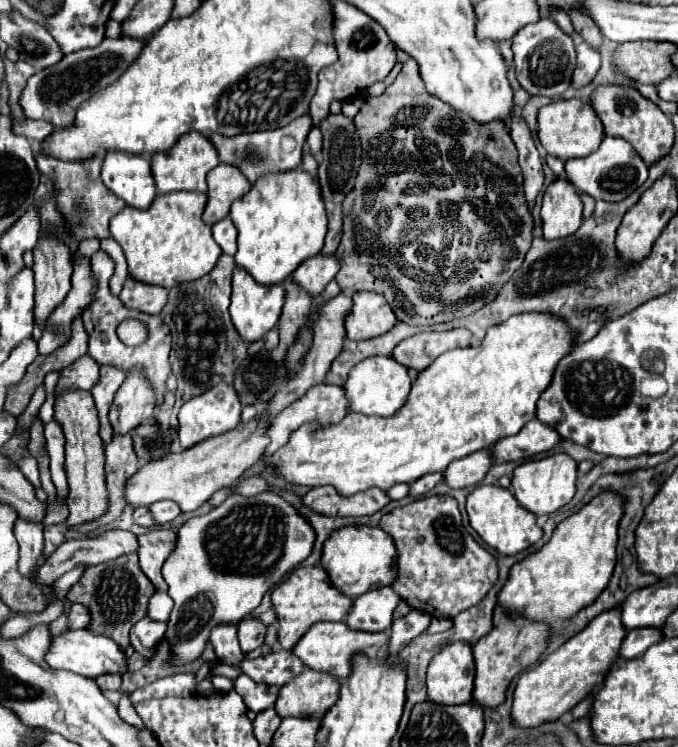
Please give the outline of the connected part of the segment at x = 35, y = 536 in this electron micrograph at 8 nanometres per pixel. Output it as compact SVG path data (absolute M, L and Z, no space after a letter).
M18 517L14 535L20 545L20 559L26 569L34 569L42 561L42 523Z

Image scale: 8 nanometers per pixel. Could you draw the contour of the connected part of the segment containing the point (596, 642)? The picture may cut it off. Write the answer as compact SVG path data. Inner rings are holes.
M618 609L606 611L598 615L584 631L568 639L558 651L548 655L546 661L522 673L514 689L514 703L510 711L512 723L522 729L532 729L544 723L558 721L602 683L604 675L618 659L618 649L624 637L626 629L622 627Z

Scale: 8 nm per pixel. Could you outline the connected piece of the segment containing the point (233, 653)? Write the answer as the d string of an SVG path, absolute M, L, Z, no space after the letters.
M216 625L210 633L210 643L214 645L214 651L220 663L240 667L240 663L244 661L244 653L238 645L234 625Z

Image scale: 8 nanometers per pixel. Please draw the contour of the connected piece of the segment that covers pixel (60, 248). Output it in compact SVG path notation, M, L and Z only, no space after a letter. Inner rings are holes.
M44 237L34 249L34 319L44 331L52 311L64 301L70 291L70 253L56 237Z

